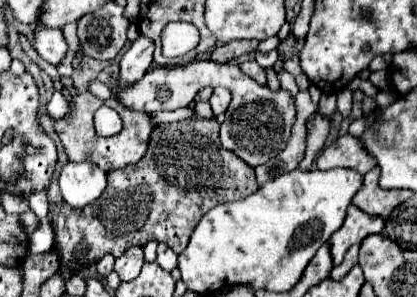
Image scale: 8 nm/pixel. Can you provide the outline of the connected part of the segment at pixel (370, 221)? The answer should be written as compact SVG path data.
M351 205L349 213L345 217L345 223L341 225L341 229L337 229L333 233L333 237L329 239L331 243L331 253L333 253L333 263L339 265L347 253L347 249L355 243L361 243L367 235L373 233L381 233L385 227L383 217L379 215L369 215L365 211L361 211L359 207Z

